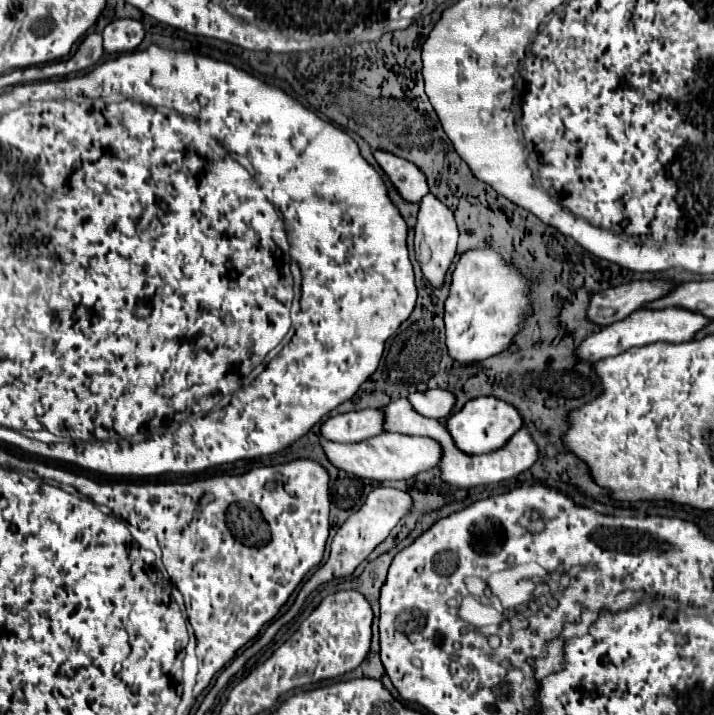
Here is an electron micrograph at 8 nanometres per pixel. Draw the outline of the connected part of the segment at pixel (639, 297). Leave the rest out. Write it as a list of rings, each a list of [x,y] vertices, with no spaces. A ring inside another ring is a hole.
[[[634,281],[610,287],[604,293],[592,295],[586,315],[590,323],[606,327],[616,321],[622,321],[624,317],[640,309],[640,305],[664,297],[664,293],[668,293],[668,289],[672,287],[674,283],[670,281]]]

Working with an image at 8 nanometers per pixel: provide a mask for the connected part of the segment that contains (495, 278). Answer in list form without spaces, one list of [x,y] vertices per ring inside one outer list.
[[[478,249],[478,251],[464,253],[454,269],[450,295],[446,299],[444,323],[448,325],[446,347],[450,355],[460,363],[468,363],[468,361],[488,359],[508,349],[512,343],[512,337],[518,333],[520,321],[532,313],[532,305],[528,299],[528,287],[530,283],[526,281],[526,277],[518,273],[510,263],[506,263],[494,249]]]

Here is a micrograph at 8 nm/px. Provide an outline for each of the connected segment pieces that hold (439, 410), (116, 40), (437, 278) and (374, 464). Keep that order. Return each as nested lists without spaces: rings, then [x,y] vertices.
[[[428,389],[424,393],[410,393],[408,401],[416,413],[424,417],[446,417],[454,407],[454,395],[444,389]]]
[[[116,19],[102,31],[104,51],[108,55],[132,53],[144,39],[144,29],[134,19]]]
[[[428,193],[420,201],[414,251],[416,251],[416,261],[420,263],[420,269],[424,273],[424,279],[436,289],[440,289],[444,285],[446,273],[448,273],[452,259],[456,255],[456,243],[458,243],[458,229],[456,229],[456,221],[454,221],[452,211],[444,203],[440,203],[432,193]]]
[[[380,433],[378,437],[370,437],[360,443],[332,443],[322,441],[322,451],[328,457],[328,461],[356,477],[362,479],[374,479],[374,481],[386,481],[386,479],[410,479],[420,471],[432,469],[440,461],[440,445],[430,437],[412,437],[402,433]]]

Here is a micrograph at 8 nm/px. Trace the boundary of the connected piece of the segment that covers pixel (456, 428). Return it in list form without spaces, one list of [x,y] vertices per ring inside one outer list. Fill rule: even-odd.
[[[496,397],[470,399],[460,411],[450,415],[446,421],[446,429],[452,435],[456,447],[468,455],[484,455],[500,449],[520,427],[522,427],[522,419],[518,411],[506,401],[500,401]]]

